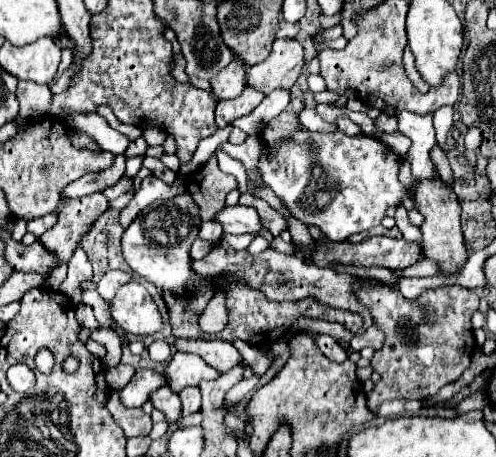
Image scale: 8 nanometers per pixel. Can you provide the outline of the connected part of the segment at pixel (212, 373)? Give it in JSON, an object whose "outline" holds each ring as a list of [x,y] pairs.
{"outline":[[[177,351],[165,369],[165,379],[175,393],[179,393],[183,387],[199,385],[203,379],[217,379],[217,377],[219,371],[209,367],[199,355],[185,351]]]}

